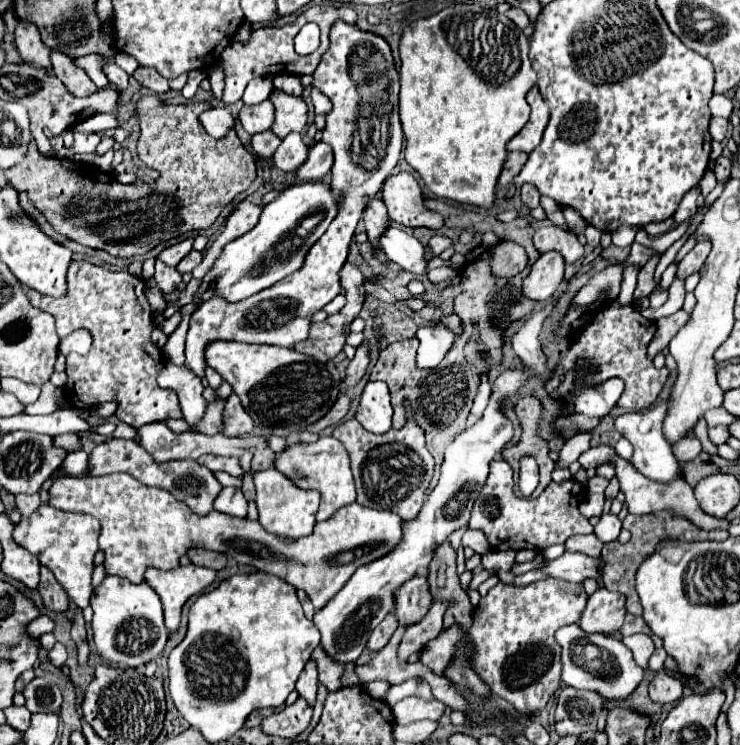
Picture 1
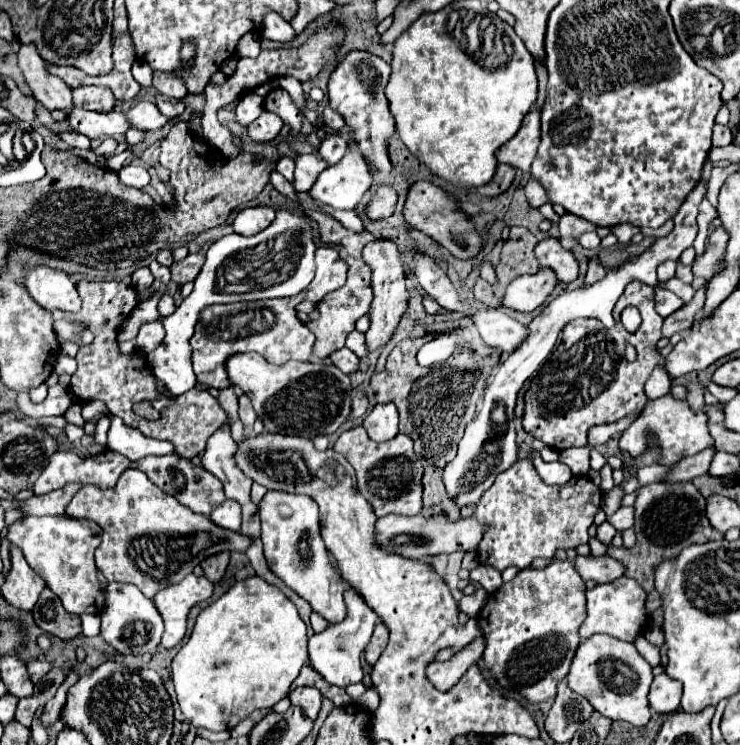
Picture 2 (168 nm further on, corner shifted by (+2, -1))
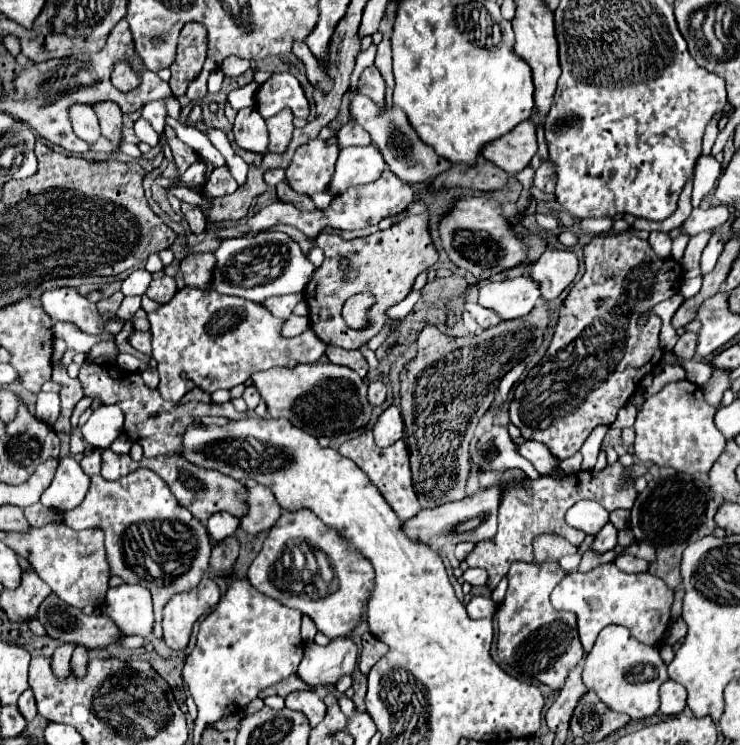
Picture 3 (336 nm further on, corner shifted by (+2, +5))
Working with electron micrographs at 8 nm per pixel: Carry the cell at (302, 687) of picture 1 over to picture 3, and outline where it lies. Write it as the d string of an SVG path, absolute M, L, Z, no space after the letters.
M295 691L285 697L285 707L291 711L299 711L309 719L309 725L315 727L325 717L325 703L319 699L315 691Z

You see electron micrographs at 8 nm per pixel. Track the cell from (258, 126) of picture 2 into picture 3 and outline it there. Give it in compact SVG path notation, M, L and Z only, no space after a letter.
M283 109L275 117L271 117L267 123L269 129L269 151L271 153L283 153L293 137L293 113L289 109Z

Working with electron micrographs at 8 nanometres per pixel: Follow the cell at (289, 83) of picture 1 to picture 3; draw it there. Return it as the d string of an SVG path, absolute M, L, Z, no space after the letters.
M249 83L249 85L245 85L245 87L239 87L239 89L231 91L231 93L229 93L229 105L231 105L235 111L241 111L243 107L253 107L257 89L259 89L257 83Z

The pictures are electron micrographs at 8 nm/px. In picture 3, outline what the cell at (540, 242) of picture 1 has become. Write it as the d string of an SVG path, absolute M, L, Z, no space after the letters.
M545 251L531 269L531 279L541 287L545 301L557 299L575 279L579 261L571 251Z

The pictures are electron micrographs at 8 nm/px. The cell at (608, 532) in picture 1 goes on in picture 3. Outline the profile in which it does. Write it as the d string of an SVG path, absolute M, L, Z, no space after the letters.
M607 523L607 525L595 535L595 541L593 541L593 545L591 545L591 551L601 555L601 553L607 553L607 551L615 549L615 545L617 545L617 529L615 529L611 523Z

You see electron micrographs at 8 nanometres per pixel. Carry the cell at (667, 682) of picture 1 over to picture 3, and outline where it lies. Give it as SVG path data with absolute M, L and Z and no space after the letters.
M665 681L661 685L661 713L671 717L671 715L679 715L687 705L687 691L675 683L675 681Z

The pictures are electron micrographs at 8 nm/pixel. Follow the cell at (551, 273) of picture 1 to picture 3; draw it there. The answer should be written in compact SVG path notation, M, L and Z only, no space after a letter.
M529 277L507 279L501 283L489 281L479 289L477 303L499 315L501 321L527 315L541 299L537 283Z

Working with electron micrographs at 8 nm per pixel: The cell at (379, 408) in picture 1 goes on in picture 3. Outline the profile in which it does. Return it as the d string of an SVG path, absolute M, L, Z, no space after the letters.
M395 405L387 407L379 421L373 427L373 435L375 435L375 443L379 447L389 447L393 445L397 439L403 437L403 421L399 415L399 409Z

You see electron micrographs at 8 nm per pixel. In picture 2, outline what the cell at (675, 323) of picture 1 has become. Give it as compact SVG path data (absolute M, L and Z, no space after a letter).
M701 287L687 305L677 309L663 321L663 337L669 339L673 333L687 331L695 323L695 317L701 315L703 303L705 303L705 287Z

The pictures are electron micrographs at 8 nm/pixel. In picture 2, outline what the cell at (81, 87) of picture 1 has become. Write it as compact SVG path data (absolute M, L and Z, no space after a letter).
M79 85L77 89L71 89L71 93L73 93L73 107L75 109L111 111L115 107L115 97L113 97L111 89L105 89L105 87Z

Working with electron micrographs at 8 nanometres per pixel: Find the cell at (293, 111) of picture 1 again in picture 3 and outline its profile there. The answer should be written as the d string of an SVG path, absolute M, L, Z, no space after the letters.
M275 73L269 77L263 85L261 91L257 91L257 101L255 107L263 119L273 117L281 109L291 109L295 117L307 117L309 115L309 101L291 73Z

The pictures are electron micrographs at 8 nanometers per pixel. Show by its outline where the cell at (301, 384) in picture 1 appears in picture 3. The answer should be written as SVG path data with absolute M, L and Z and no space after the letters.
M333 363L299 365L295 369L273 367L253 373L253 385L259 389L273 419L285 417L313 437L337 437L363 429L371 421L373 405L367 401L367 381L353 369Z

